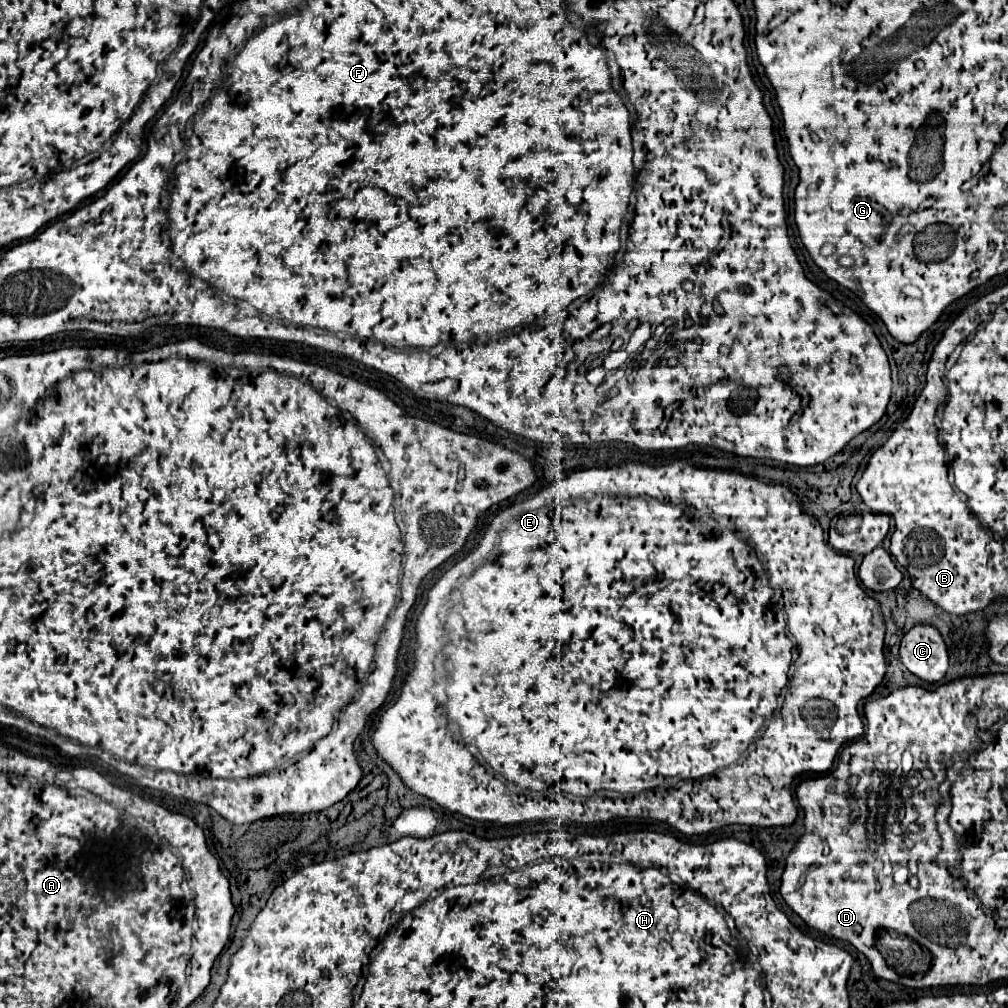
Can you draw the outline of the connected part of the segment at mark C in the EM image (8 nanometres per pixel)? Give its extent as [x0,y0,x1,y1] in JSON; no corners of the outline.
[901,626,949,682]

